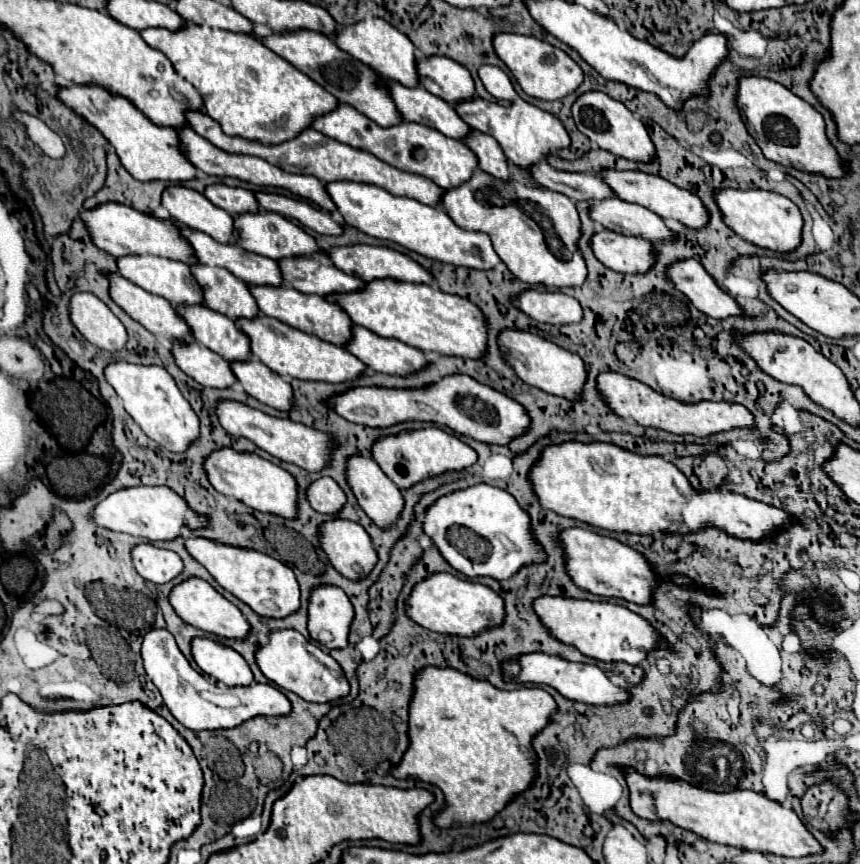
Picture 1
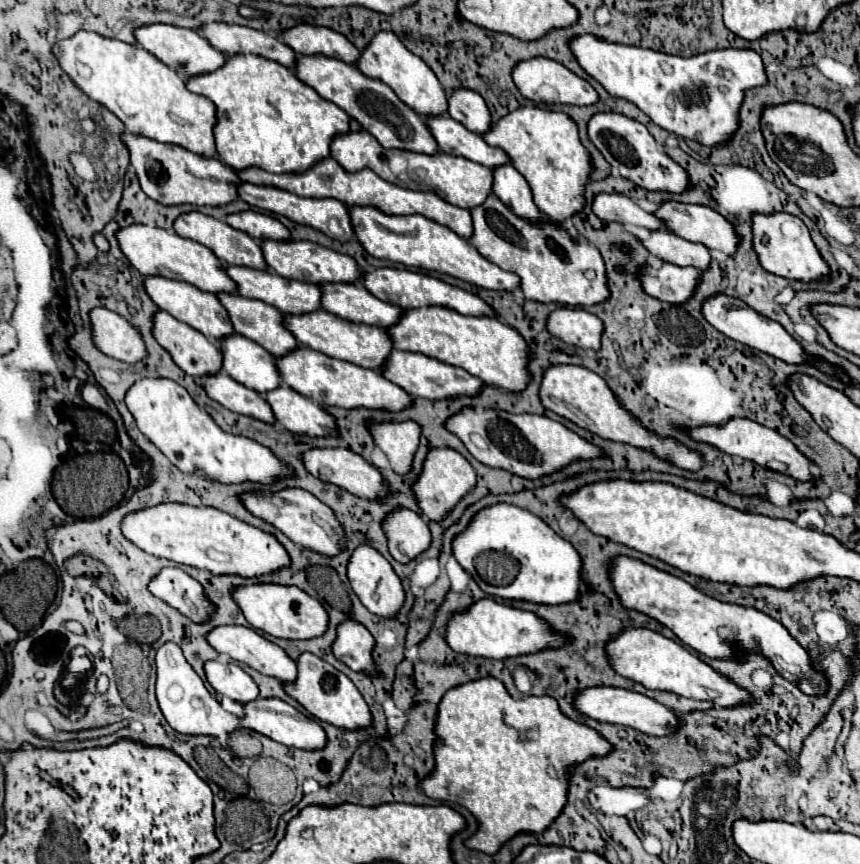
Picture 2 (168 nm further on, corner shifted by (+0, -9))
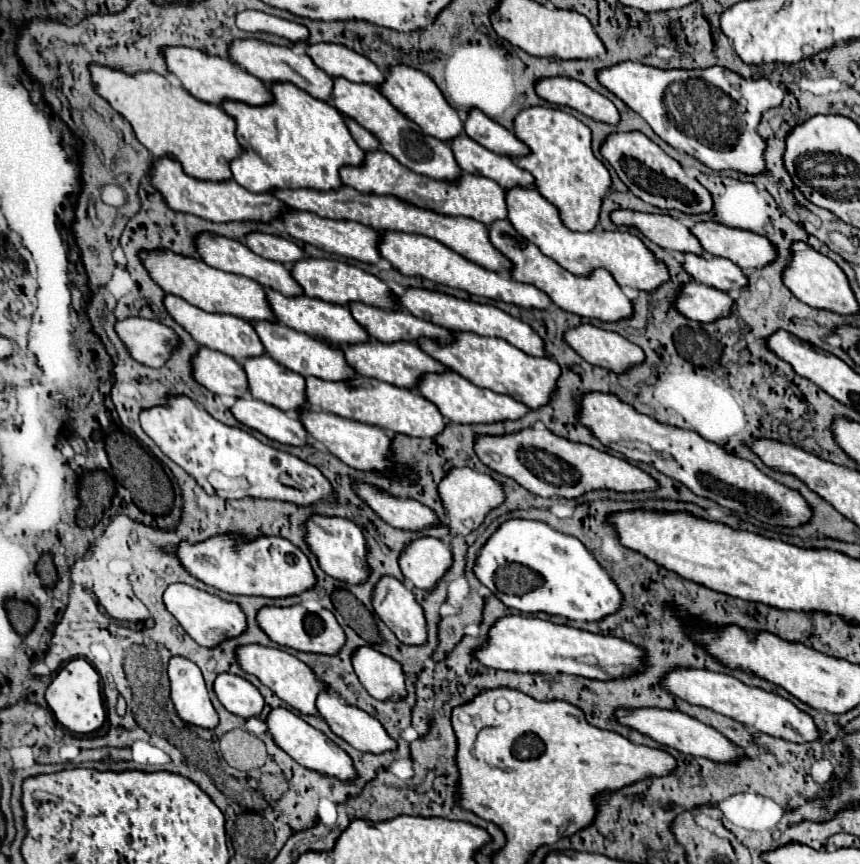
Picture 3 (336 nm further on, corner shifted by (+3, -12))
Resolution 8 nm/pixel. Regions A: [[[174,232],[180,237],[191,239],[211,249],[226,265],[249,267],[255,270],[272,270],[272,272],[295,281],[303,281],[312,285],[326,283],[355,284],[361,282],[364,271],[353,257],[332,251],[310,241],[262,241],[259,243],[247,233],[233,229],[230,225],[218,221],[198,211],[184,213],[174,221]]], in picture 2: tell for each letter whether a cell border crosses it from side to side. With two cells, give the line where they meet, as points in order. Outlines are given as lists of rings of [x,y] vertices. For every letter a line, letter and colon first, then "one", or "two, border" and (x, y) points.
A: two, border (261, 243), (261, 251), (265, 264), (269, 269)

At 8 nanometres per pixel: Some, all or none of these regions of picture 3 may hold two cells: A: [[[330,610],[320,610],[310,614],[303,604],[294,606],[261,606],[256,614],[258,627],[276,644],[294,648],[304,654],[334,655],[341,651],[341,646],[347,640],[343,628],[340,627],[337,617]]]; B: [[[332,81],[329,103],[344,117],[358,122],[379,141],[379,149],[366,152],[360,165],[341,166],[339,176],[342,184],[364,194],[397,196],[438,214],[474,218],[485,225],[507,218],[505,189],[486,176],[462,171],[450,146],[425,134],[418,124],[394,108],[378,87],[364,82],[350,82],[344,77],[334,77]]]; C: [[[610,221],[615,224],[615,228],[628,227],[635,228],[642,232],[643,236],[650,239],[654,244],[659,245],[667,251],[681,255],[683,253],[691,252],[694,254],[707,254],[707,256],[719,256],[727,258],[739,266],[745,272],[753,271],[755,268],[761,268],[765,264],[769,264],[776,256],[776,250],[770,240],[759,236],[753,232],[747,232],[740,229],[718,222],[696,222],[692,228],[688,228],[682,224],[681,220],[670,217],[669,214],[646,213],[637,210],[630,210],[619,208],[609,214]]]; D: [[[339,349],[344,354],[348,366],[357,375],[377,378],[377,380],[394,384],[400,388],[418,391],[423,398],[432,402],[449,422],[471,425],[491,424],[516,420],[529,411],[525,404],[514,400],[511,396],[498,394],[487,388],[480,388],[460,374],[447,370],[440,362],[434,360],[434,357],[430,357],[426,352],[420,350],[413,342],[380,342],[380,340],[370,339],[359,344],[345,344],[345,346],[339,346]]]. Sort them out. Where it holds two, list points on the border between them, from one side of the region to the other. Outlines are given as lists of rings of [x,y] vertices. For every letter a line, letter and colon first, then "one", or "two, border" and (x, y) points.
A: one
B: two, border (379, 149), (387, 151), (410, 169), (437, 179), (453, 179), (462, 171)
C: two, border (689, 228), (689, 231), (706, 253)
D: two, border (446, 369), (443, 371), (426, 371), (415, 383), (416, 390)

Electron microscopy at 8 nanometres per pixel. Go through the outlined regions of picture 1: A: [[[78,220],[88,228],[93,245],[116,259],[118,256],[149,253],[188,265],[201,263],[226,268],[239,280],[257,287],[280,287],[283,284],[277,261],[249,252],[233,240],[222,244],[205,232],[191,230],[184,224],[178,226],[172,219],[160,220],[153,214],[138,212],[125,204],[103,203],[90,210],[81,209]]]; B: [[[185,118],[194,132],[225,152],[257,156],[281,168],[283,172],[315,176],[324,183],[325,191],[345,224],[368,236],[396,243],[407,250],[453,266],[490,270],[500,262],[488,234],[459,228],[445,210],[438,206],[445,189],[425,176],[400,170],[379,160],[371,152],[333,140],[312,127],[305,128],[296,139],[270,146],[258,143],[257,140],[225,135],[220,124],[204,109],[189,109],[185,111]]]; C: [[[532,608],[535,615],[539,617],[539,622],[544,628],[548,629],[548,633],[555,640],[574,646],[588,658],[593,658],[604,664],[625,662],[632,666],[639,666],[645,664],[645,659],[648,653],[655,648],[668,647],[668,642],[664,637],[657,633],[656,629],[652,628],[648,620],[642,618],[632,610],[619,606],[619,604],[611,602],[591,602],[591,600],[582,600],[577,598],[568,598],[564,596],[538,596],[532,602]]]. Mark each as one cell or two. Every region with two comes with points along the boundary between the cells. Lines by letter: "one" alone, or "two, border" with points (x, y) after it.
A: two, border (179, 226), (178, 228), (192, 247), (192, 252), (198, 262)
B: two, border (324, 183), (338, 179), (372, 183), (394, 195), (406, 195), (423, 203), (437, 206)
C: one

